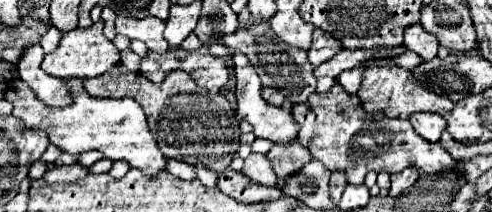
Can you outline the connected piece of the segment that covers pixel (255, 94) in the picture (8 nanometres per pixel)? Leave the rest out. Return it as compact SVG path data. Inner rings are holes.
M234 53L234 71L236 71L236 99L238 99L238 113L254 127L254 135L260 139L268 139L272 143L290 143L296 139L298 135L298 127L296 121L292 117L292 111L286 107L274 107L270 103L266 103L260 95L260 77L258 73L248 65L248 59L240 53Z

